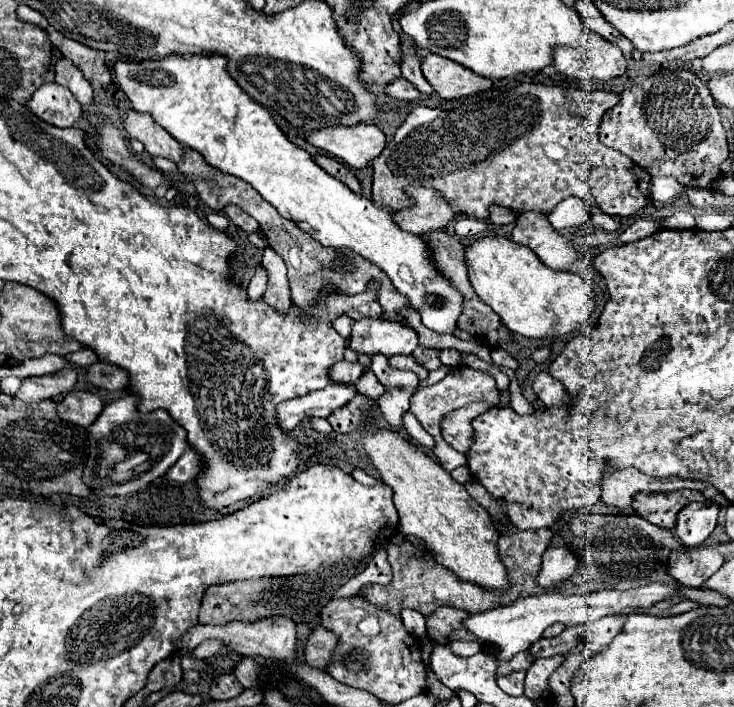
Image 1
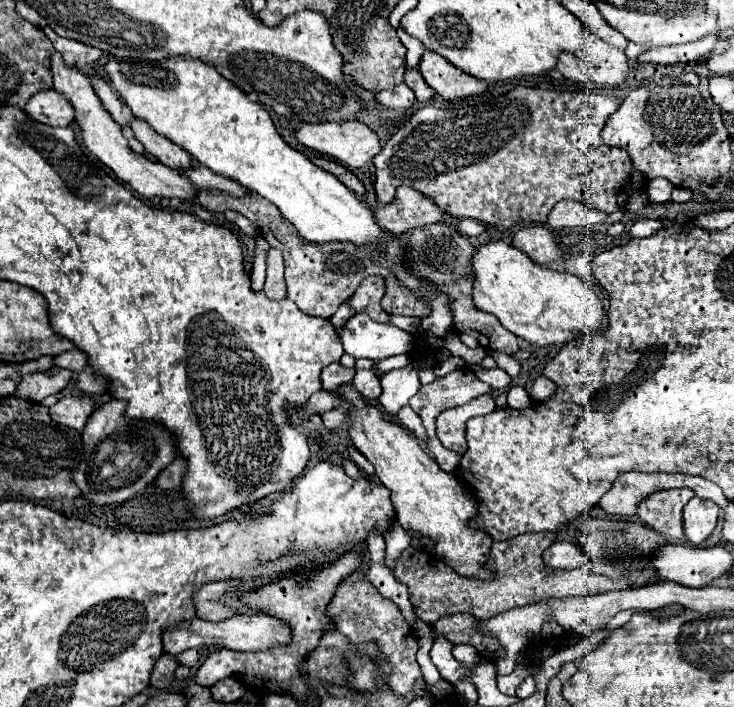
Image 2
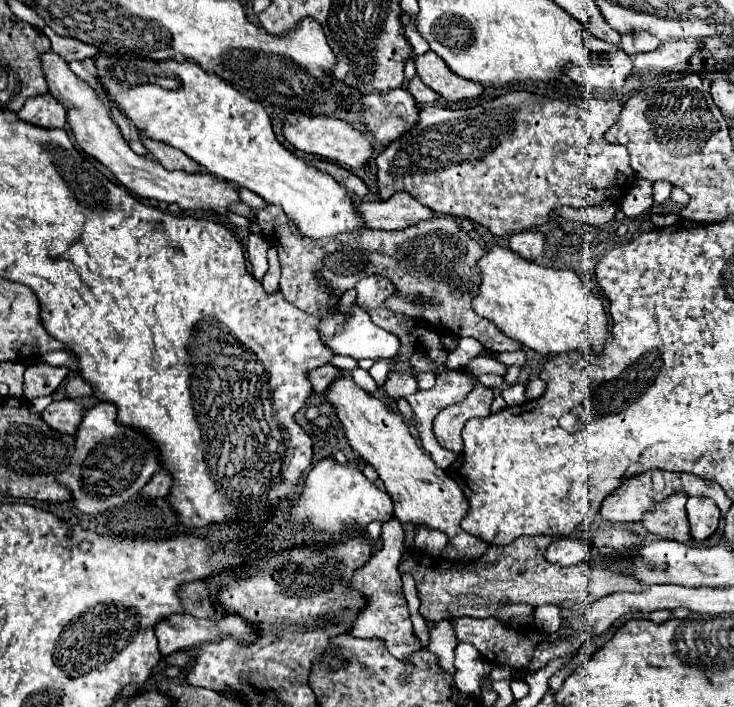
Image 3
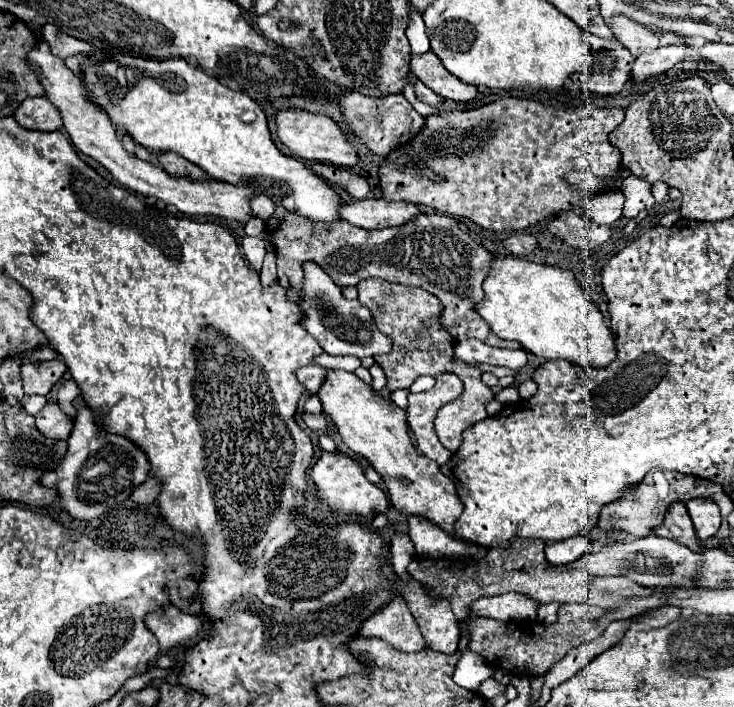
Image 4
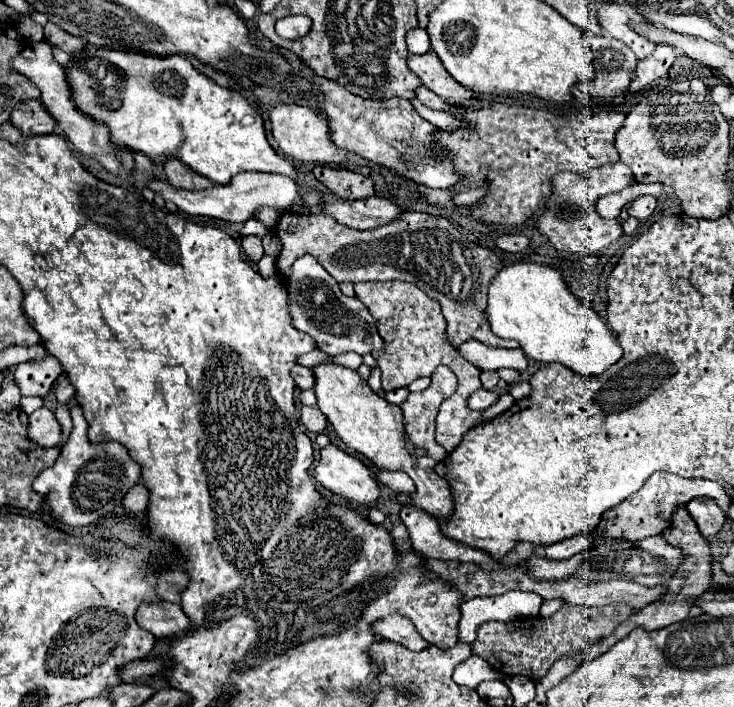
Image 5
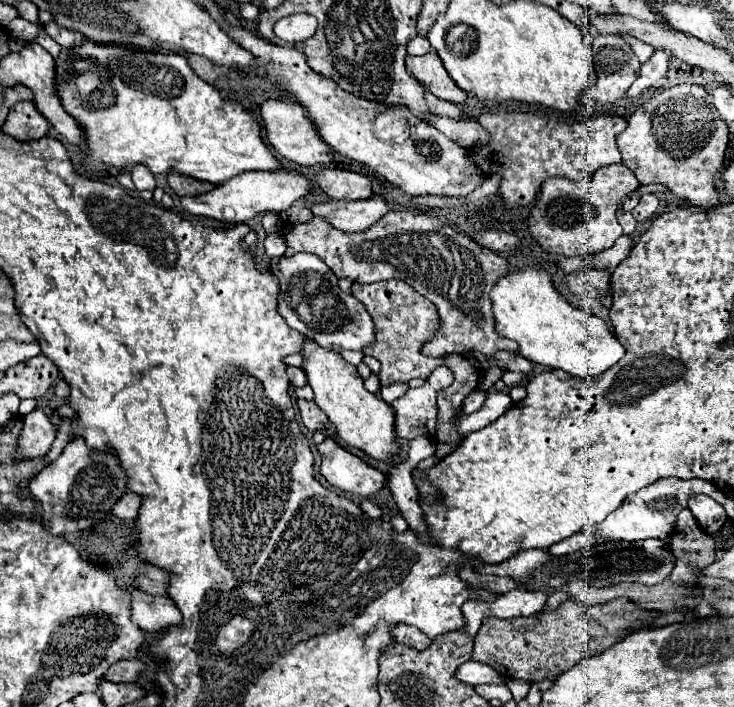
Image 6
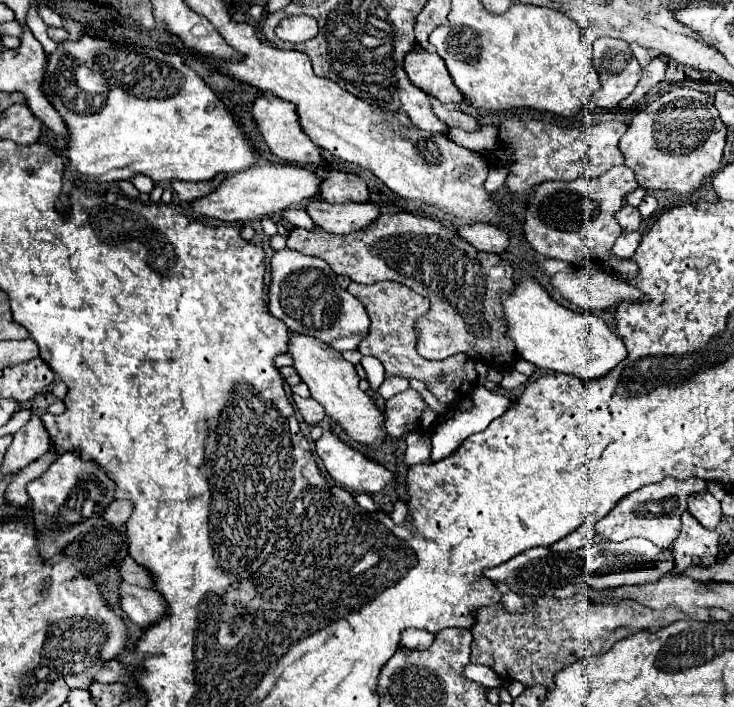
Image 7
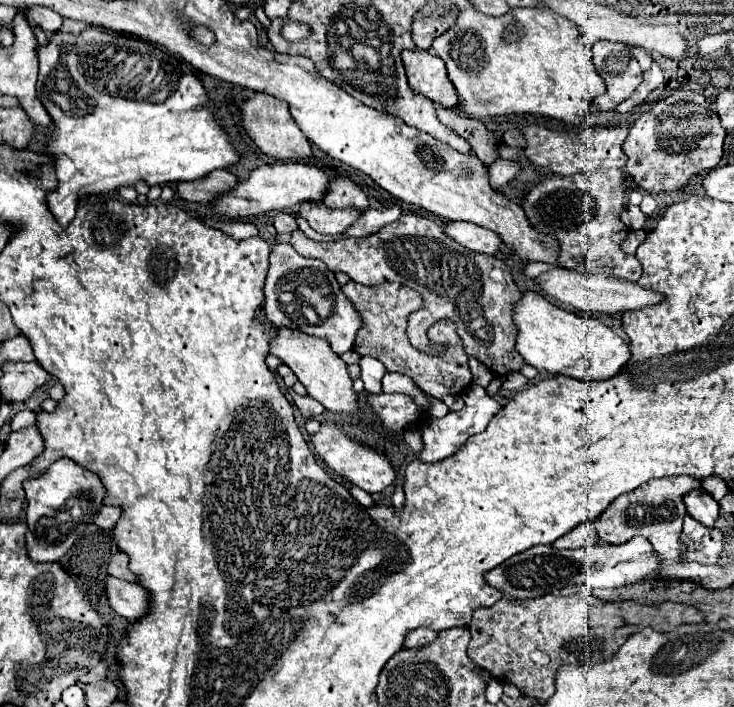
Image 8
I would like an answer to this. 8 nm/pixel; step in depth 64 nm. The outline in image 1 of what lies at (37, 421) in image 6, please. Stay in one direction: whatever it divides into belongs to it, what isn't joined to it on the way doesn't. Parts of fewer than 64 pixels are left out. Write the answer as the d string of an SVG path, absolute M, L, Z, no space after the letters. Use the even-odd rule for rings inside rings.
M74 390L66 394L66 398L58 404L58 414L62 420L78 424L78 426L90 426L100 416L104 408L104 400L88 390Z

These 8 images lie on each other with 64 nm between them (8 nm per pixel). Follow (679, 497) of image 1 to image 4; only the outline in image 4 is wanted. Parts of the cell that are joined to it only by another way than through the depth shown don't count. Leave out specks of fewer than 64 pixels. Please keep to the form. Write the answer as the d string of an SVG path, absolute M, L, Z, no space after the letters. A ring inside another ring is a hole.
M682 502L670 504L662 524L658 524L658 528L654 528L654 534L676 540L676 542L682 542L690 550L696 550L696 552L702 550L702 542L696 538L692 520L690 520L688 510L686 510L686 506Z

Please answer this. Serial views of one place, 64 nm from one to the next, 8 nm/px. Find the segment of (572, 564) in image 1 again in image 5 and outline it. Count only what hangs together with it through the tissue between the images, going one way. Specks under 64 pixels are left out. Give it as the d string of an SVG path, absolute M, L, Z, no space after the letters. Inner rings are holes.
M578 534L570 540L560 540L558 544L550 544L546 546L546 558L548 560L568 560L572 556L576 556L578 552L586 550L590 546L590 538L586 534Z

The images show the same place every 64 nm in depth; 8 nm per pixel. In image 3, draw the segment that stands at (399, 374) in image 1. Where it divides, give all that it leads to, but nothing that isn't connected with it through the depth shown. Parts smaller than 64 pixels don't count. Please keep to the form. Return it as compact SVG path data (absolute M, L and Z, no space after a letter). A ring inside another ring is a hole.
M390 372L382 388L386 392L386 398L396 404L398 398L408 398L410 394L414 394L418 390L418 382L412 372Z

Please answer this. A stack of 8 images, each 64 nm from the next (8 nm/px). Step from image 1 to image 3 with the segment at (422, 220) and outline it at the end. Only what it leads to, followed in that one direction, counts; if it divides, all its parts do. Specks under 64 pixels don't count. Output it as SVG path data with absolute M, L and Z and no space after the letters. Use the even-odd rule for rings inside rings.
M398 192L386 202L362 202L358 204L368 228L372 230L404 230L420 220L432 220L434 210L414 200L408 192Z

